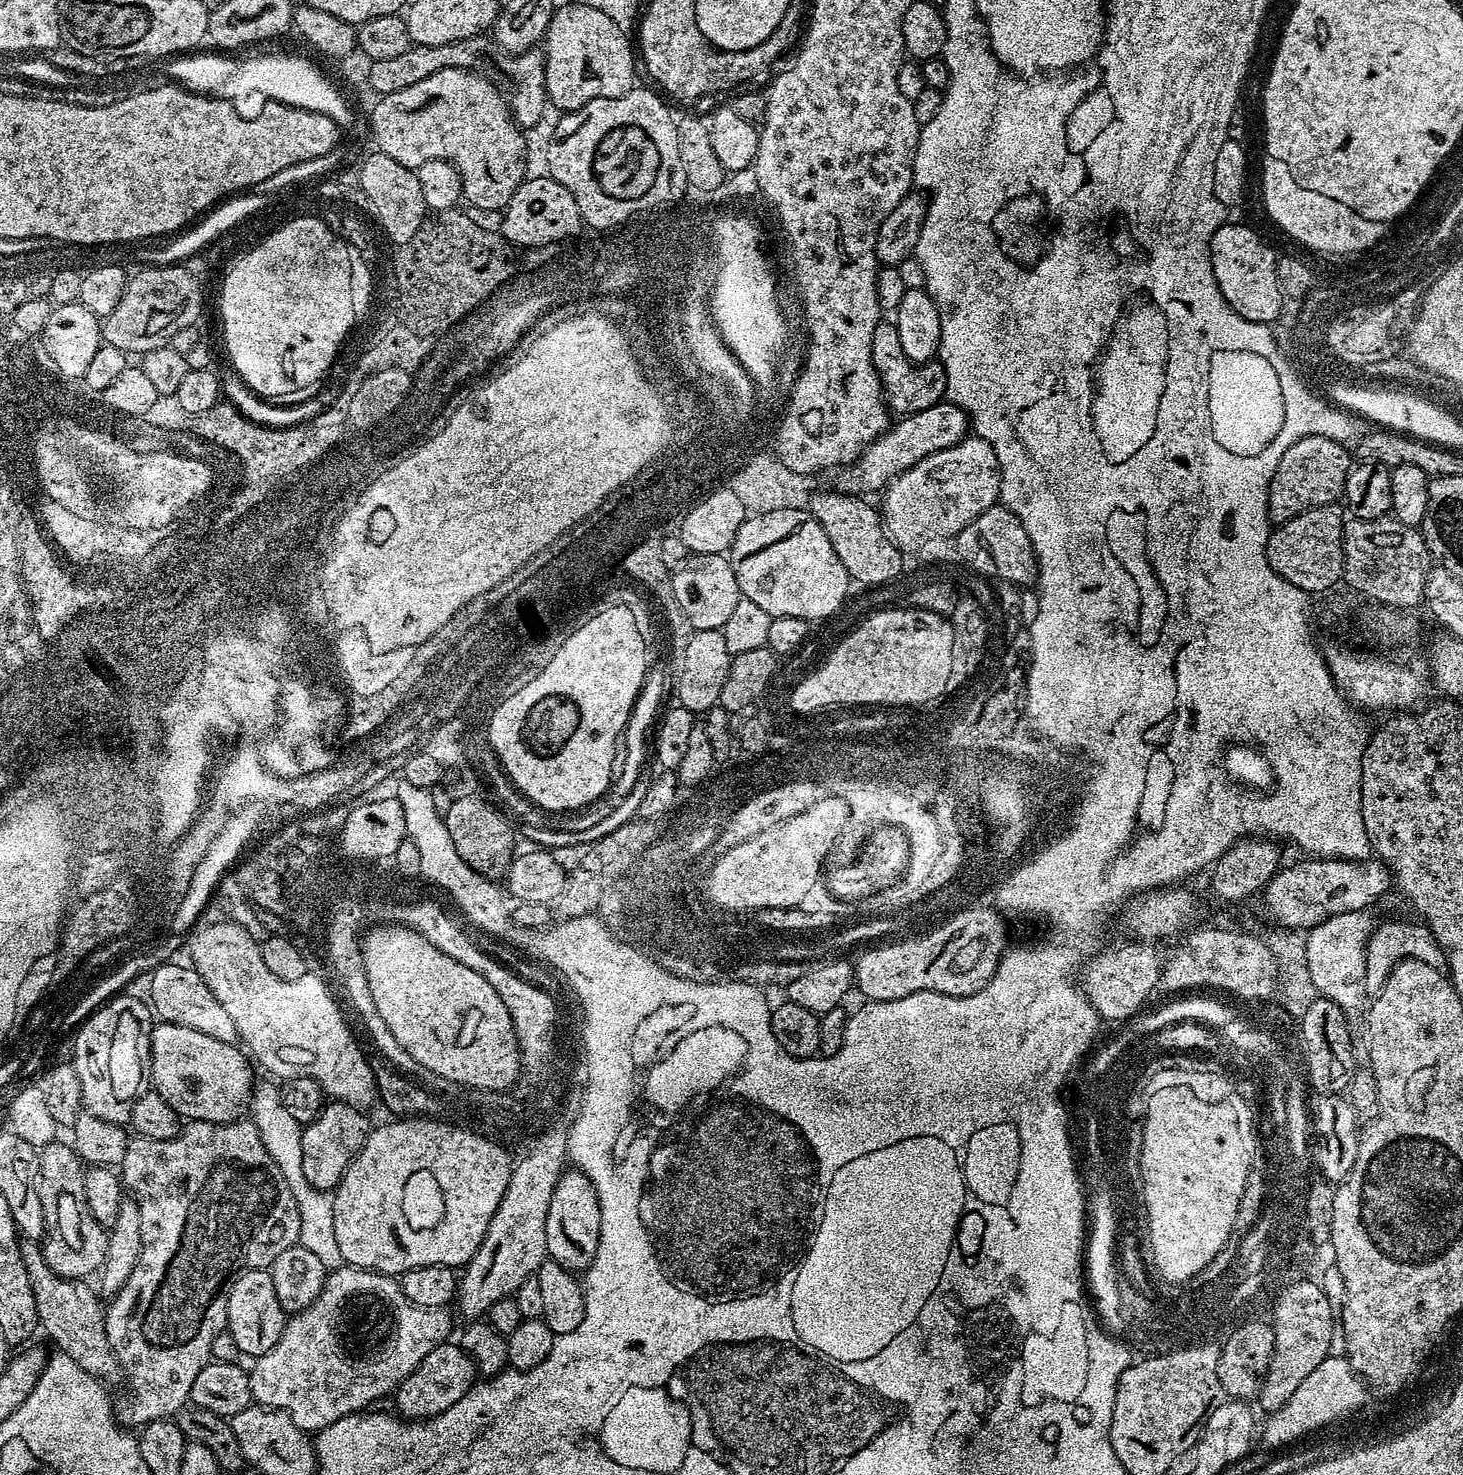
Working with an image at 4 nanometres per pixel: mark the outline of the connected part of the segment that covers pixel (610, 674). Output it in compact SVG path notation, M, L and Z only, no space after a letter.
M604 611L603 614L598 614L597 619L589 622L588 628L581 629L577 636L573 637L568 645L565 645L561 652L556 655L556 660L551 660L551 666L549 666L546 675L534 678L534 683L525 686L524 692L520 692L516 697L507 700L505 707L499 709L499 712L493 713L493 739L497 744L498 756L501 760L507 761L512 775L523 785L525 797L534 800L540 807L544 808L543 810L548 812L567 812L583 809L585 804L591 804L593 800L608 791L614 780L614 765L618 760L618 741L625 731L629 716L632 715L634 698L639 696L642 681L650 667L649 652L648 640L643 644L638 643L636 627L630 626L630 617L628 617L627 611Z

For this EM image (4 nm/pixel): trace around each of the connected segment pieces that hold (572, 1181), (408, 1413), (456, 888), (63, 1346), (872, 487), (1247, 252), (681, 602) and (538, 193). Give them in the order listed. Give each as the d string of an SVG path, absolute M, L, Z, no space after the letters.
M579 1170L565 1171L564 1175L556 1183L554 1198L550 1198L550 1210L546 1214L546 1246L548 1256L558 1262L563 1268L571 1272L583 1273L594 1262L598 1242L600 1241L600 1199L596 1193L596 1187L592 1185L592 1179Z
M459 1343L439 1344L437 1348L430 1350L430 1354L426 1354L426 1358L422 1358L419 1366L396 1388L395 1411L406 1420L423 1420L429 1416L437 1416L450 1410L450 1406L454 1406L458 1398L465 1396L477 1380L476 1363L464 1353Z
M401 779L400 785L398 786L398 790L397 790L396 800L402 806L402 814L406 818L407 839L412 840L414 842L414 846L418 846L418 858L422 858L422 866L420 867L420 876L423 877L423 879L425 878L428 879L429 882L432 884L437 884L437 886L440 887L442 891L449 892L449 894L452 895L453 902L456 903L457 906L460 907L461 910L464 911L466 915L468 915L469 922L472 924L477 924L477 926L480 927L482 931L489 932L490 935L496 936L492 938L499 938L501 941L504 941L504 942L519 941L521 939L522 932L521 932L521 929L517 928L516 925L513 924L512 922L509 905L507 906L504 905L504 900L506 901L505 893L501 891L501 889L500 889L500 892L501 892L500 893L499 890L496 889L499 887L497 887L497 885L493 883L493 881L486 880L484 879L484 877L479 876L479 874L477 874L474 871L474 869L472 869L470 866L466 866L466 862L462 862L462 858L458 854L458 850L454 850L454 842L450 842L450 834L448 833L448 831L446 830L446 826L444 825L443 816L440 816L438 814L438 810L434 810L434 798L432 797L431 791L429 791L429 789L426 789L426 788L419 788L418 786L414 786L410 782L406 782L405 780Z
M21 1239L18 1247L20 1258L24 1263L26 1274L30 1280L30 1290L34 1294L36 1319L39 1327L57 1345L59 1351L66 1353L86 1374L95 1376L97 1380L107 1381L108 1376L117 1375L118 1361L112 1351L104 1326L104 1309L97 1289L92 1288L83 1279L63 1280L48 1263L45 1253L40 1253L39 1243Z
M941 402L930 406L930 410L918 410L912 416L897 419L882 433L869 448L852 464L845 464L835 473L835 491L845 496L863 497L864 492L876 492L888 487L889 483L901 476L907 468L913 468L922 458L930 454L938 454L938 450L946 450L959 444L970 432L970 418L957 404Z
M1225 222L1212 236L1212 269L1218 282L1218 290L1222 290L1222 298L1226 298L1229 306L1243 320L1255 324L1271 325L1282 314L1282 297L1276 269L1277 256L1269 256L1267 248L1260 245L1259 232L1255 227L1244 224Z
M722 552L689 554L672 572L672 582L674 597L682 614L686 616L692 629L698 632L723 628L726 618L730 618L734 606L738 606L742 599L738 578L734 578L732 561Z
M547 174L536 176L533 180L532 177L525 178L518 186L514 198L508 203L508 207L503 211L504 239L512 246L521 244L521 249L524 250L535 250L544 244L559 244L567 241L575 237L572 235L582 228L580 207L574 194L570 194L566 186L562 186Z

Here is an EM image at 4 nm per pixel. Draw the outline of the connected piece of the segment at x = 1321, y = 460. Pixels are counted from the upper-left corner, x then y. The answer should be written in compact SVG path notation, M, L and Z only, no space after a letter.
M1307 436L1282 454L1278 472L1268 483L1268 518L1273 525L1285 524L1290 518L1314 506L1337 503L1344 495L1348 471L1354 466L1353 457L1343 443L1329 436Z

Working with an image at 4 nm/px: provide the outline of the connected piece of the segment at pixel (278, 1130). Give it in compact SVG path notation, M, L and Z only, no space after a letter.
M264 1084L255 1089L255 1100L251 1103L251 1115L254 1117L256 1129L270 1158L280 1167L280 1173L285 1183L288 1184L290 1194L296 1203L298 1218L300 1219L301 1244L310 1254L318 1258L318 1262L324 1264L325 1269L335 1270L344 1264L342 1254L338 1250L338 1238L334 1238L334 1202L331 1191L319 1192L310 1182L306 1182L306 1174L302 1174L302 1125L294 1122L294 1118L286 1111L280 1101L280 1088L277 1085Z

